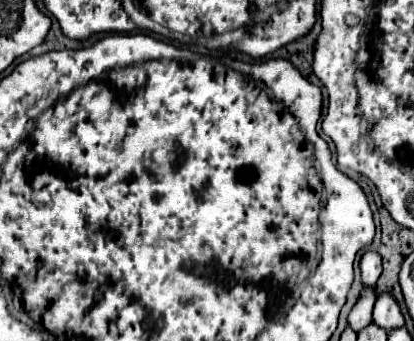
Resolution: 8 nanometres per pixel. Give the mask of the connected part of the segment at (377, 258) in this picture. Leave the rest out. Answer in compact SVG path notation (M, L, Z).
M371 251L363 253L359 267L361 267L363 285L375 287L379 275L381 275L381 255L379 255L379 253L371 253Z

